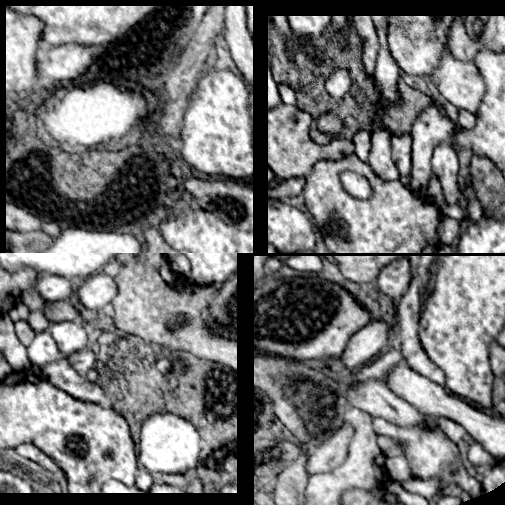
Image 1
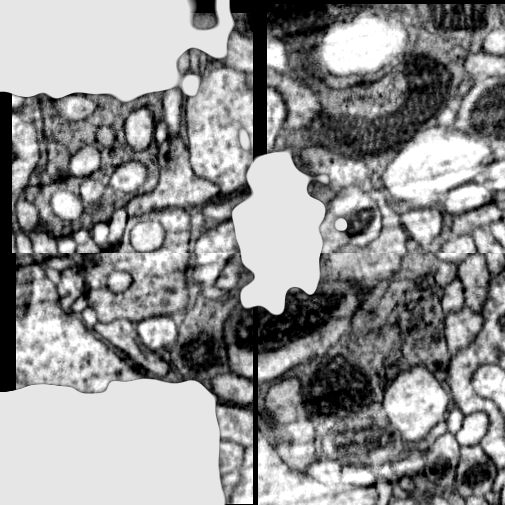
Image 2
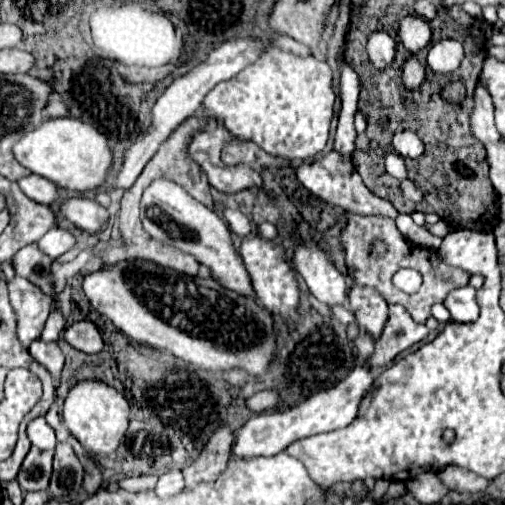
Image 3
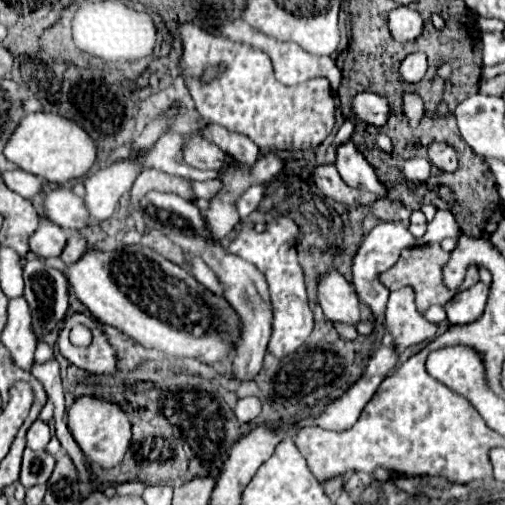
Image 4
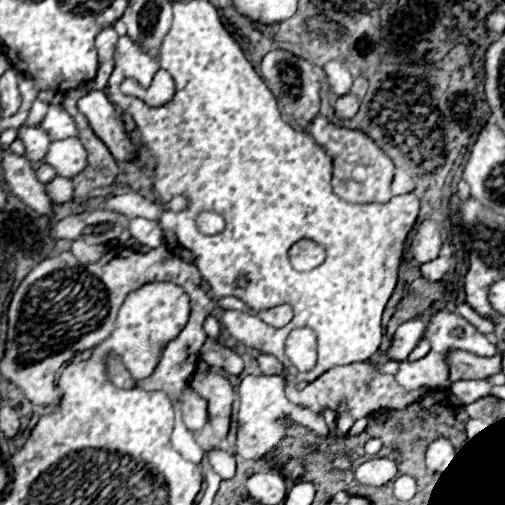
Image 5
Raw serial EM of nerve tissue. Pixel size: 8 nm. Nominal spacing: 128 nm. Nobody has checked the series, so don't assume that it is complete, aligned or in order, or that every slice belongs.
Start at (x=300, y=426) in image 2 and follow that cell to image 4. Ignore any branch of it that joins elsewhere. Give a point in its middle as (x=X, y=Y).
(x=193, y=495)

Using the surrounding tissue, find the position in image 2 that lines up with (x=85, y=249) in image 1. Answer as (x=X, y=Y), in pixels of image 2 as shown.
(x=411, y=162)

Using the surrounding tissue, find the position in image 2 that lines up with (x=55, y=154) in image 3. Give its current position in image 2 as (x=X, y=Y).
(x=463, y=158)

